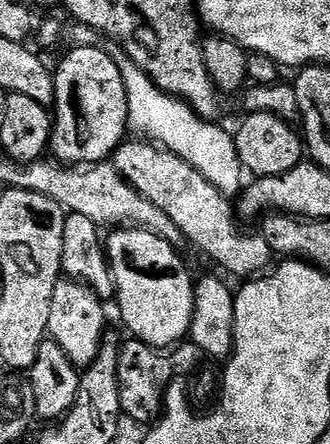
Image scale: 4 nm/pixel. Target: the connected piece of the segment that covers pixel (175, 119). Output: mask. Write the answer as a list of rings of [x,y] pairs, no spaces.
[[[126,54],[118,57],[121,78],[125,82],[127,91],[127,127],[136,137],[146,138],[161,148],[177,154],[193,170],[200,172],[221,194],[228,198],[235,198],[242,193],[245,187],[245,169],[237,158],[235,137],[230,131],[222,128],[222,123],[206,120],[195,113],[186,100],[179,100],[168,92],[163,92],[131,61]]]

